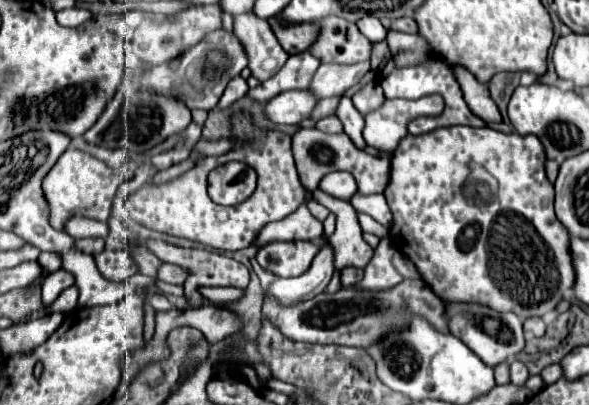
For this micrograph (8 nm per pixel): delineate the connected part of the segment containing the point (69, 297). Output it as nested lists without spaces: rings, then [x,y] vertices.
[[[75,286],[63,290],[63,294],[51,304],[51,306],[43,306],[39,312],[31,314],[31,316],[25,316],[21,322],[29,322],[29,320],[35,320],[35,318],[43,318],[47,314],[53,314],[53,312],[61,312],[61,314],[67,314],[71,312],[73,308],[77,308],[77,298],[79,298],[79,290]]]

